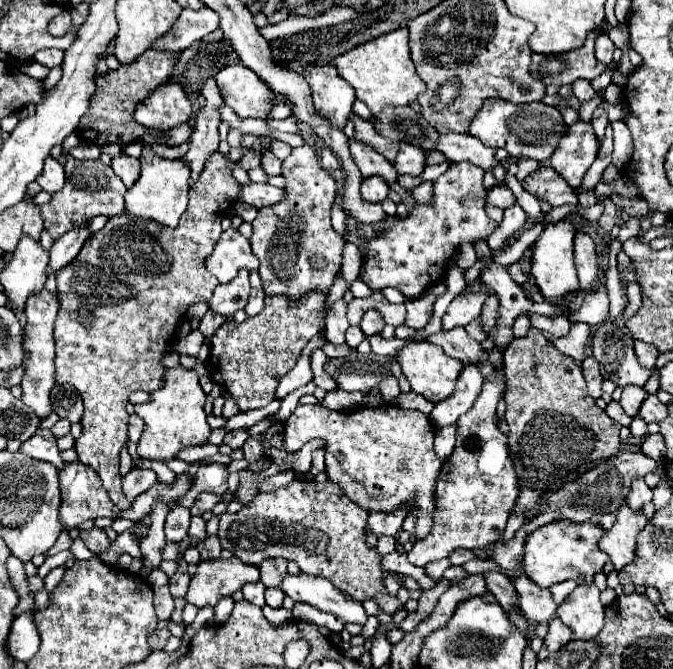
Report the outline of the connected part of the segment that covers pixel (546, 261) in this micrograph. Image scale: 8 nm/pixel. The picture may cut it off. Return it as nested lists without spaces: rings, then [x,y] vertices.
[[[562,219],[558,223],[548,223],[546,229],[542,231],[542,235],[536,241],[536,251],[534,251],[534,265],[532,265],[532,273],[536,277],[536,285],[540,287],[540,293],[548,299],[548,301],[558,301],[562,297],[566,297],[568,293],[576,293],[580,291],[578,285],[578,277],[576,277],[576,269],[574,269],[574,261],[572,261],[572,245],[574,245],[574,225],[568,219]]]

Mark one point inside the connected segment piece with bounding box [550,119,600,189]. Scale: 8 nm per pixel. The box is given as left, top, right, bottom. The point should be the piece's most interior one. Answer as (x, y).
(579, 146)

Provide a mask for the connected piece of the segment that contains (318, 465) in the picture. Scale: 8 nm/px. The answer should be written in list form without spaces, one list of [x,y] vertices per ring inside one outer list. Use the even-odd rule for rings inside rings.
[[[316,449],[314,455],[312,455],[312,467],[310,467],[308,473],[304,473],[304,479],[314,481],[314,477],[322,471],[324,471],[324,449]]]

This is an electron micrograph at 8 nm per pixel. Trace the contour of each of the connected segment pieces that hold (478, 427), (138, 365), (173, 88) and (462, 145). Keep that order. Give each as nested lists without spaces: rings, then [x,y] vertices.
[[[502,365],[494,369],[494,373],[496,375],[490,379],[484,379],[482,391],[474,405],[456,421],[456,447],[454,453],[444,461],[436,481],[436,511],[432,517],[434,525],[428,537],[414,541],[408,553],[408,561],[412,565],[424,567],[430,561],[448,557],[458,547],[486,547],[488,543],[498,541],[504,533],[508,513],[518,499],[520,483],[508,453],[508,439],[498,429],[496,421],[496,407],[506,389]]]
[[[244,135],[238,149],[230,149],[228,155],[216,151],[210,153],[204,169],[190,189],[190,203],[184,215],[178,221],[178,227],[170,229],[152,219],[134,217],[128,211],[114,215],[108,219],[104,229],[94,233],[78,253],[78,257],[58,273],[58,295],[60,295],[60,311],[54,325],[54,341],[56,341],[56,383],[70,383],[78,389],[84,401],[84,417],[82,427],[84,433],[76,441],[78,459],[86,465],[94,467],[104,487],[114,501],[114,505],[124,511],[130,509],[132,503],[122,495],[122,479],[118,475],[120,465],[120,449],[126,445],[126,403],[132,391],[148,391],[160,387],[162,383],[162,365],[160,359],[166,353],[172,335],[176,333],[176,325],[184,319],[186,309],[198,301],[208,303],[214,287],[218,285],[216,277],[206,271],[204,259],[214,249],[214,241],[220,237],[220,221],[236,201],[240,183],[232,177],[228,163],[237,162],[242,154],[251,149],[258,139],[256,135]]]
[[[162,85],[162,89],[154,91],[144,105],[136,107],[134,119],[148,129],[172,129],[178,123],[186,123],[190,119],[192,105],[186,99],[184,91],[178,91],[178,85]]]
[[[446,133],[440,135],[436,141],[436,149],[446,155],[448,161],[470,161],[480,165],[484,171],[494,167],[494,177],[498,181],[506,179],[506,169],[494,157],[494,149],[482,145],[478,139],[466,133]]]

